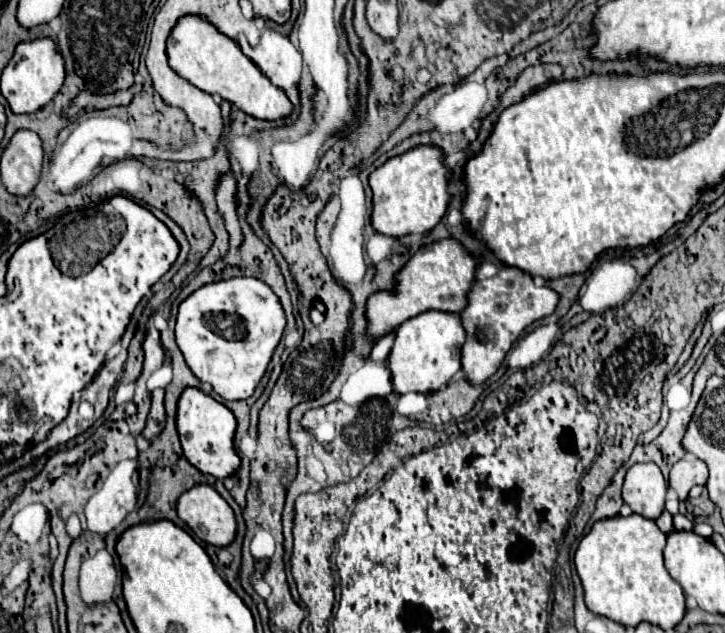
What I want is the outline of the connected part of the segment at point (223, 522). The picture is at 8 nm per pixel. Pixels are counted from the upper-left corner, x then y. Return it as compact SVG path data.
M196 484L178 498L178 516L208 544L228 546L234 540L234 512L208 484Z

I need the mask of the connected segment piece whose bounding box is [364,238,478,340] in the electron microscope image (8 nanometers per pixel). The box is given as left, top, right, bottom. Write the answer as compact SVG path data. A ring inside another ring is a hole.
M448 238L428 246L422 246L394 276L394 284L388 290L378 290L366 300L366 336L378 340L398 328L404 320L414 318L428 310L454 312L458 314L464 308L466 292L474 282L474 270L478 260L464 252L464 248Z

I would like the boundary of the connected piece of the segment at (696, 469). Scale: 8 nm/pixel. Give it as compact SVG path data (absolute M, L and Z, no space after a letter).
M686 454L682 460L678 460L670 470L670 486L678 492L678 498L685 502L688 512L692 512L693 506L686 501L690 488L700 484L704 486L708 480L708 468L702 460Z

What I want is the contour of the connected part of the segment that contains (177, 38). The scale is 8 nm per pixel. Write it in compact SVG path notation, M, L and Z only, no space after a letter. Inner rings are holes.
M186 14L176 22L166 40L166 56L170 68L180 78L208 94L218 94L254 118L278 120L292 112L292 104L286 94L258 70L258 66L240 50L232 38L224 36L200 14Z

